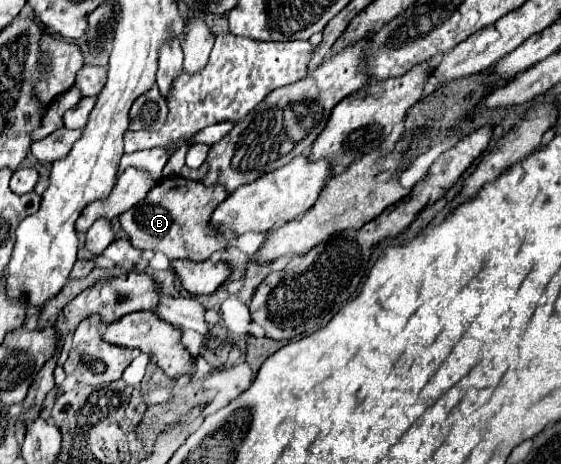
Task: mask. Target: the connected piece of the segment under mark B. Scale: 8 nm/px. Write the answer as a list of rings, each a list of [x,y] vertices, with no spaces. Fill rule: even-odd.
[[[168,177],[160,179],[154,189],[134,207],[124,211],[118,219],[122,229],[128,233],[130,243],[144,251],[162,251],[168,259],[190,259],[190,261],[206,261],[214,251],[226,247],[226,243],[236,237],[232,233],[216,233],[208,227],[208,219],[218,203],[228,197],[222,185],[204,187],[198,181],[190,181],[184,177]]]

